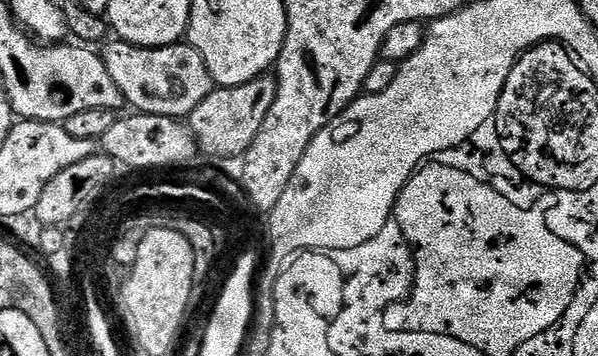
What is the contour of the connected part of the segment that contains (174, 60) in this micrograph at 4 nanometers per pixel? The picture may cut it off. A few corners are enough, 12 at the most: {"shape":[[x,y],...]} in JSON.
{"shape":[[188,43],[100,50],[136,112],[185,119],[215,88]]}

